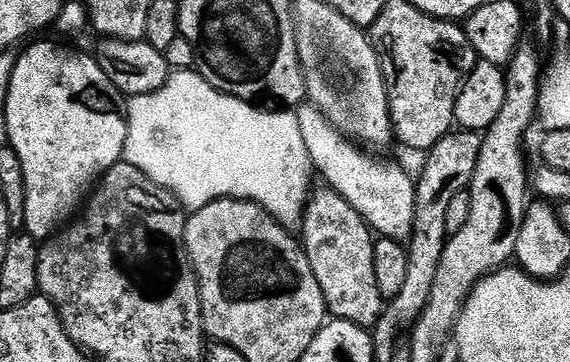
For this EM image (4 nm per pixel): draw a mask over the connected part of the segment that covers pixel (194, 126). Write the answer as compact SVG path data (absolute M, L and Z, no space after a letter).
M191 69L188 71L174 71L171 74L170 78L167 79L166 84L161 87L159 91L153 91L152 93L148 93L147 95L135 95L133 98L129 100L128 103L128 122L130 128L128 129L128 137L126 138L126 153L124 156L125 162L131 163L136 169L140 169L145 175L148 176L152 181L156 181L162 187L167 187L173 195L175 195L179 201L182 203L183 208L187 212L193 213L195 211L199 211L200 209L204 209L204 205L208 205L212 201L216 201L217 199L225 199L227 197L232 199L249 199L251 203L259 203L262 208L265 209L271 217L278 223L281 223L283 227L287 229L294 229L301 224L302 214L306 211L306 200L310 198L312 194L312 186L310 187L310 174L313 176L315 174L316 168L313 163L310 162L310 154L308 153L308 145L304 145L304 137L300 133L300 121L298 120L297 114L293 110L290 109L274 109L278 111L266 111L270 109L263 109L261 106L255 105L253 103L245 103L242 99L237 99L236 97L232 97L231 95L225 95L223 91L217 91L216 88L204 78L203 75L199 75L197 70Z

